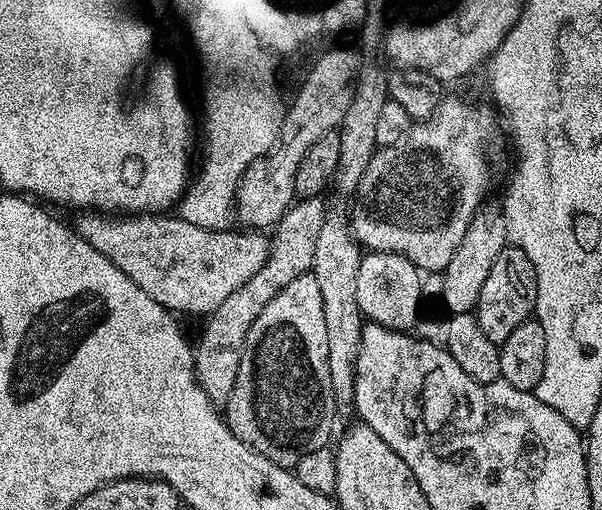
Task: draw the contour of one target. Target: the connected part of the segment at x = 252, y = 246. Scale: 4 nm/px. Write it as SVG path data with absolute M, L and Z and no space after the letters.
M82 212L77 215L78 227L76 233L96 252L100 252L106 258L110 259L136 288L148 292L156 304L160 304L166 310L175 315L182 314L202 314L208 316L236 288L248 284L252 276L256 276L270 256L271 243L262 239L263 235L258 232L242 232L246 234L233 234L233 229L225 230L205 230L204 227L198 227L196 224L188 223L181 216L166 218L170 216L155 216L153 213L146 212L141 216L103 216L98 212Z

